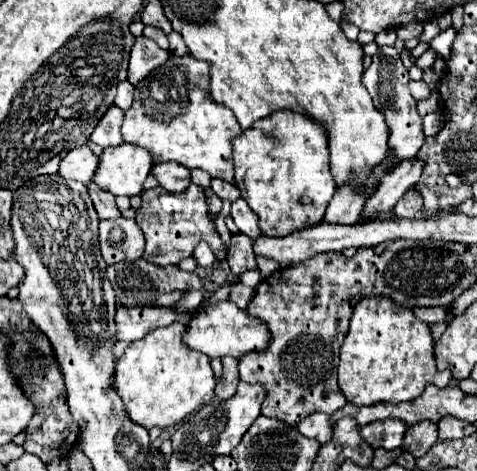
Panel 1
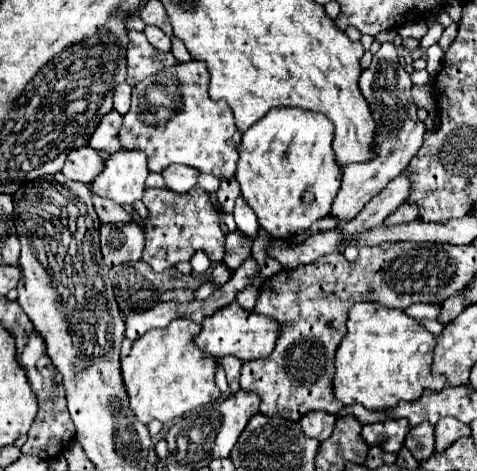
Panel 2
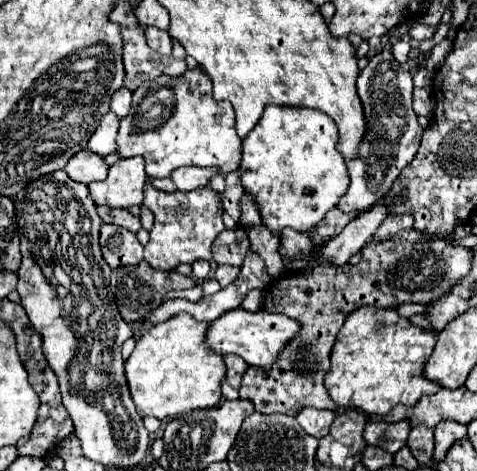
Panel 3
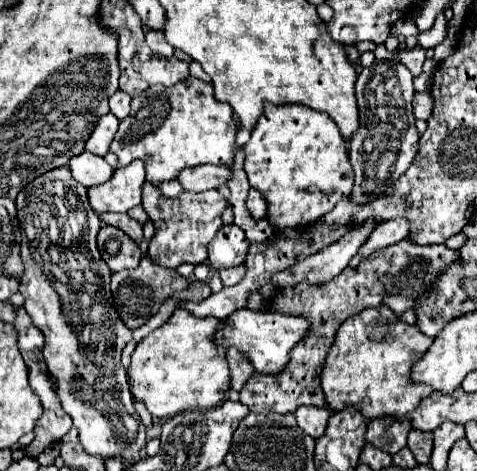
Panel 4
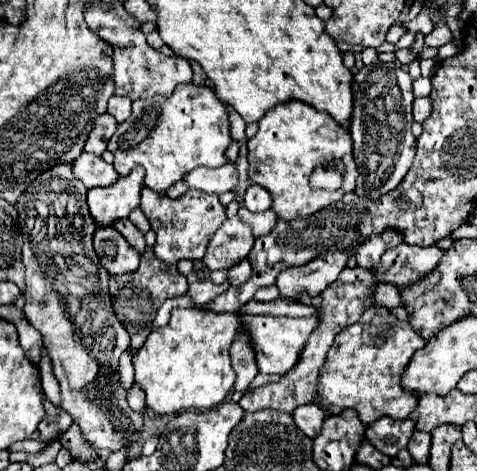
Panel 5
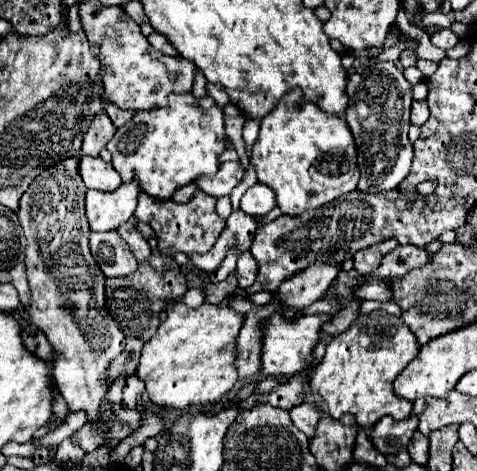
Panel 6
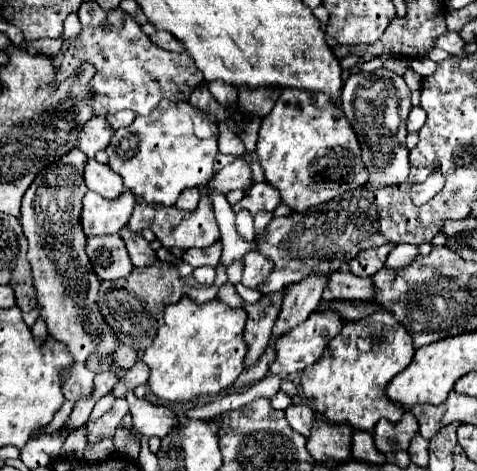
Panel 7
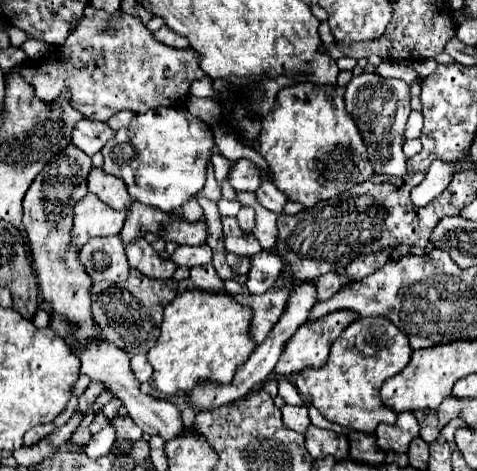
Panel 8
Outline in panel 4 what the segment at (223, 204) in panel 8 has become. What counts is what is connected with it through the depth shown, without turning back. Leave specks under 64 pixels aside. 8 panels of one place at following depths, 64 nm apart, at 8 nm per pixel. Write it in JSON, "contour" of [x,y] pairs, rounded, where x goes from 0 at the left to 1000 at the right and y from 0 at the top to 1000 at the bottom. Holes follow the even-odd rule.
{"contour":[[[524,399],[520,408],[520,425],[516,425],[516,437],[524,446],[524,454],[541,467],[541,463],[553,463],[558,459],[558,446],[562,446],[562,433],[553,425],[553,416],[545,416],[545,408],[537,408],[532,399]]]}

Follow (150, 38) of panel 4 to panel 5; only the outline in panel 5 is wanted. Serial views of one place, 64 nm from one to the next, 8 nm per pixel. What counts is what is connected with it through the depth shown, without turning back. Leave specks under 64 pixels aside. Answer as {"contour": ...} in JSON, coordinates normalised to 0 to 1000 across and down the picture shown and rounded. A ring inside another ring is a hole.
{"contour":[[[323,64],[323,68],[314,68],[310,76],[310,93],[323,102],[323,106],[331,106],[331,110],[340,110],[340,115],[348,115],[348,119],[361,119],[365,110],[361,110],[361,102],[352,102],[340,85],[335,85],[335,72]]]}

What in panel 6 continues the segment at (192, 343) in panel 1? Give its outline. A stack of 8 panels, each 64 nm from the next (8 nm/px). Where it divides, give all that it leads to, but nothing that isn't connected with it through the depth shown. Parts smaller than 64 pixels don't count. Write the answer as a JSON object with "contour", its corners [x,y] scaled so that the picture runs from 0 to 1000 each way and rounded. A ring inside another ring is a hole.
{"contour":[[[583,667],[553,688],[553,752],[549,752],[549,794],[558,798],[612,798],[633,790],[654,773],[658,739],[675,722],[675,692],[696,679],[692,667],[650,667],[629,671],[621,688],[595,688]]]}

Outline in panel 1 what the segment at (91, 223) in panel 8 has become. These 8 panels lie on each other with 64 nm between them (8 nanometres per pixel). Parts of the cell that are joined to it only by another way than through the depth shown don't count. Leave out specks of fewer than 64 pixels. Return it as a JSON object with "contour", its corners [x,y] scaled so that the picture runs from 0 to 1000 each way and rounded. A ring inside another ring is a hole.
{"contour":[[[256,306],[252,314],[218,318],[197,386],[210,403],[226,403],[239,416],[289,416],[302,403],[298,391],[314,361],[319,331],[302,314]]]}

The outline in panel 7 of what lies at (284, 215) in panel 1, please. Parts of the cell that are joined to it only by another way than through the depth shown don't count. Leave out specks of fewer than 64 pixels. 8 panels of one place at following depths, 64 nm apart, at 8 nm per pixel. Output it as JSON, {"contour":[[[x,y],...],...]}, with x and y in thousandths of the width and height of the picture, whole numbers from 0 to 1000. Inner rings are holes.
{"contour":[[[595,187],[587,195],[587,208],[574,225],[574,234],[549,251],[545,276],[541,276],[541,301],[537,301],[537,327],[545,335],[545,348],[553,357],[558,386],[579,395],[587,403],[591,429],[616,442],[621,450],[642,450],[646,442],[658,442],[675,429],[688,429],[725,403],[738,403],[742,395],[759,395],[771,386],[776,369],[767,352],[759,348],[759,314],[738,280],[738,263],[725,255],[713,217],[700,217],[696,204],[679,195],[654,195],[654,191],[625,191],[625,187]],[[654,204],[675,204],[675,234],[658,225]]]}

